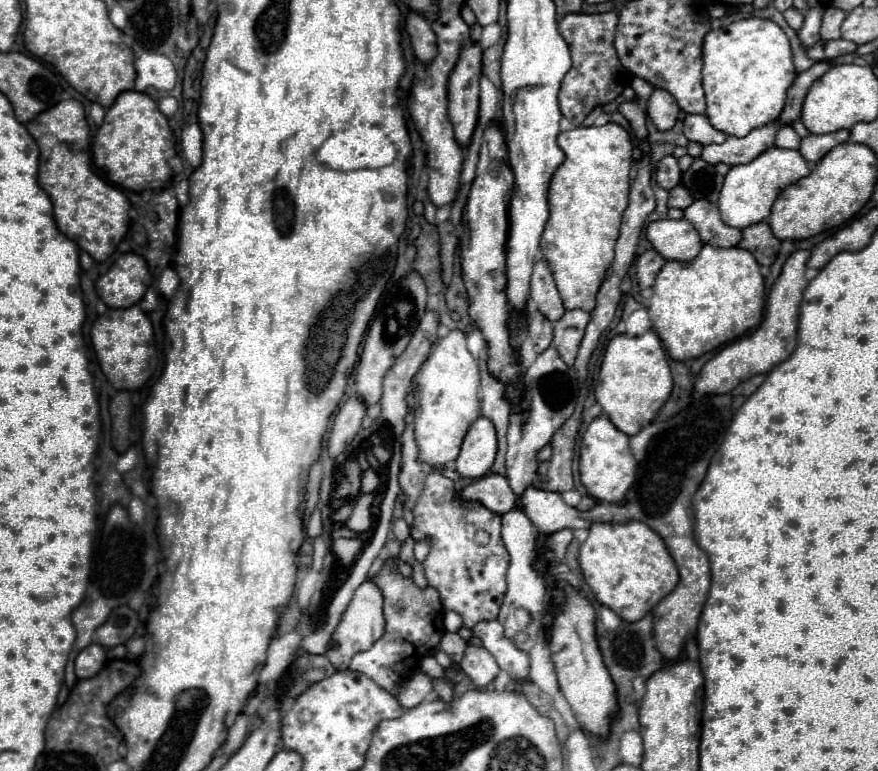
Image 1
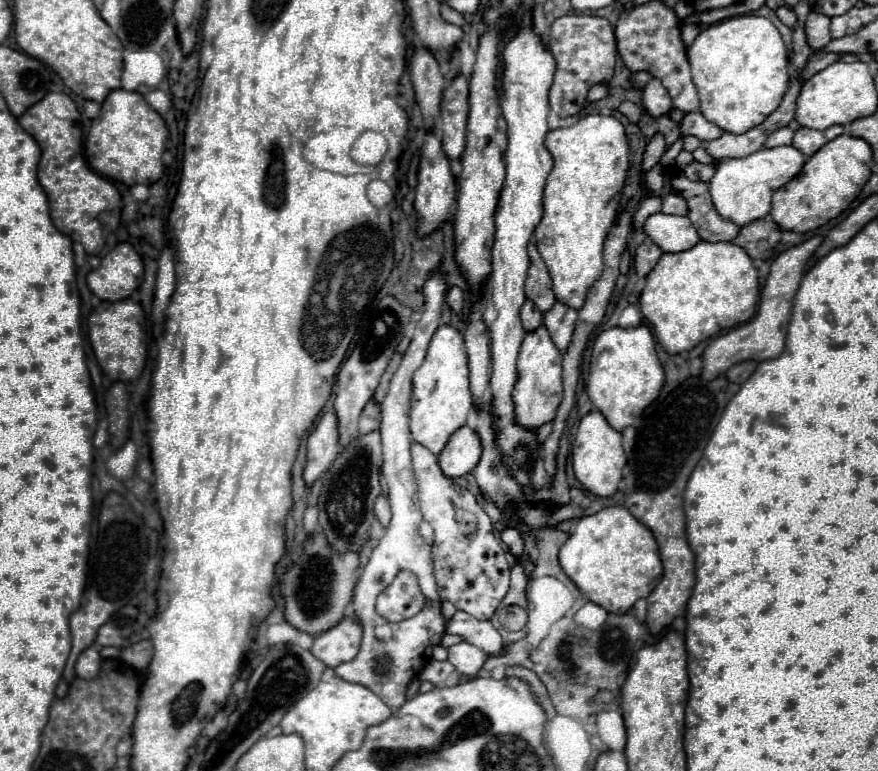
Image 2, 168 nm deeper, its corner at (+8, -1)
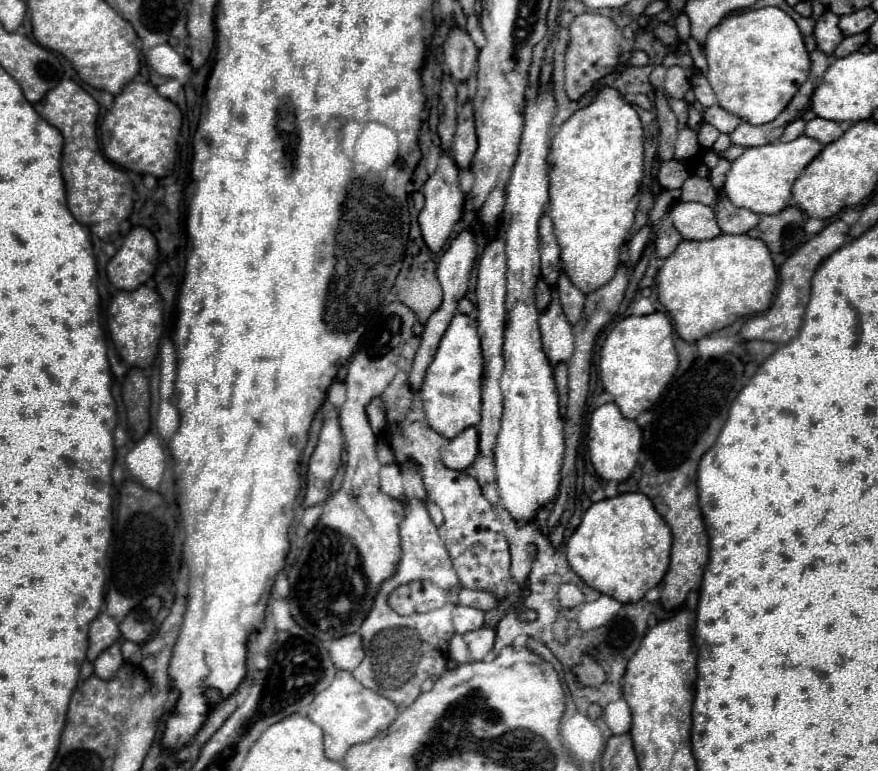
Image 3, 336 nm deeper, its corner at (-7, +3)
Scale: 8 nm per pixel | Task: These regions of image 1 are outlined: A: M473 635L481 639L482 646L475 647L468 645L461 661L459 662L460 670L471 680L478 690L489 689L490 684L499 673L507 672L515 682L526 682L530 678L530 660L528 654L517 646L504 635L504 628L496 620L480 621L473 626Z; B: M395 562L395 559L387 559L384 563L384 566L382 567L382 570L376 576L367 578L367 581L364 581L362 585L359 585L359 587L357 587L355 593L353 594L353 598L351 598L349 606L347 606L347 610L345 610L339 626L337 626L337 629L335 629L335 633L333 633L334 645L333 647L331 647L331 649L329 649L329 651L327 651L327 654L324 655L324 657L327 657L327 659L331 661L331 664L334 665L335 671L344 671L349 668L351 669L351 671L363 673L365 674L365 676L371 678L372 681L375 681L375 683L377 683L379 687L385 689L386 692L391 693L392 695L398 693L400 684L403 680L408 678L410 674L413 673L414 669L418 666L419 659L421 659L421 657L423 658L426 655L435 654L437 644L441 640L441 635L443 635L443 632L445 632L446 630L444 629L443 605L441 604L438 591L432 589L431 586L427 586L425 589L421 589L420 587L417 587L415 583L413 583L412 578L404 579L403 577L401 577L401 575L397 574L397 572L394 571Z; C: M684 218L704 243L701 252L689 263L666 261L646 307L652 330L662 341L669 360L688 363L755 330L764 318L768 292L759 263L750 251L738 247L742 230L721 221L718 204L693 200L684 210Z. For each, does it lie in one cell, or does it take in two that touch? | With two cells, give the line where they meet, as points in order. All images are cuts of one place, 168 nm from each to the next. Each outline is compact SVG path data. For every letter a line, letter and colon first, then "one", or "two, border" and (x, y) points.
A: two, border (482, 645), (496, 660), (496, 664), (501, 672)
B: two, border (372, 577), (383, 597), (384, 632), (367, 650), (360, 650), (350, 660), (348, 667)
C: two, border (704, 244), (710, 244), (715, 247), (737, 246)

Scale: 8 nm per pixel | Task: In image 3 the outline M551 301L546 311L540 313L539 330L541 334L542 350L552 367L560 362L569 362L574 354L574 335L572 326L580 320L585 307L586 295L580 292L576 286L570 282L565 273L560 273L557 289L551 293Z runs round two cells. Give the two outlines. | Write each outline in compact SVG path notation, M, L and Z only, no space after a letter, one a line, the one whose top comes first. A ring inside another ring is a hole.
M563 272L560 273L558 280L557 294L559 295L560 305L562 305L562 311L564 311L568 323L571 326L576 325L582 316L586 295L580 292Z
M557 289L551 293L551 301L546 311L540 313L539 330L542 350L552 367L560 362L569 362L574 354L572 326L565 318L560 305Z

